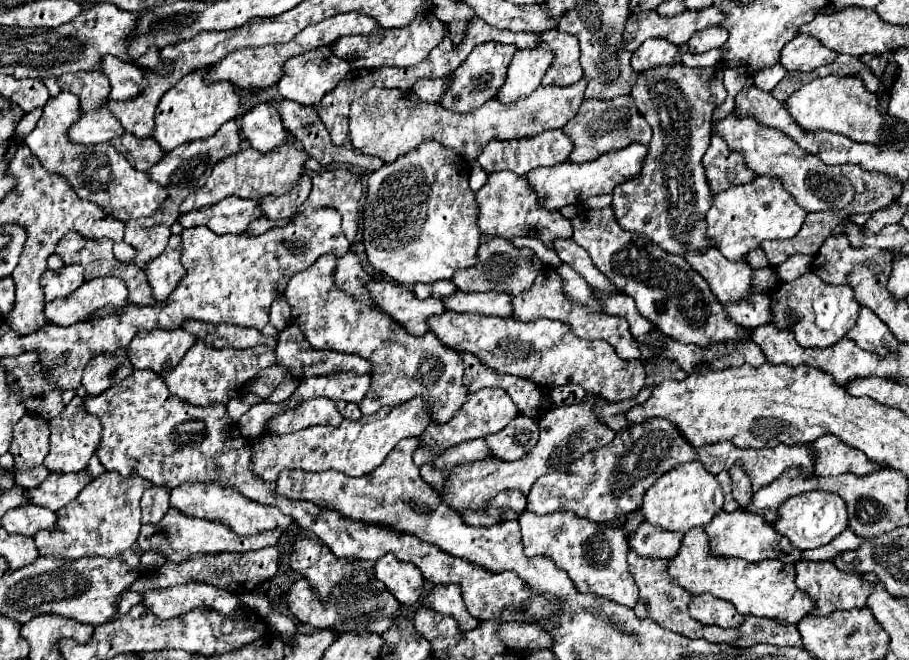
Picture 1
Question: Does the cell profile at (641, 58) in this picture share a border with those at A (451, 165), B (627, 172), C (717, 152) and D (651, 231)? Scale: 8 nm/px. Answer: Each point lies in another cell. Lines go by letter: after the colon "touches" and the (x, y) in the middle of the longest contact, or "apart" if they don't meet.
A: apart
B: apart
C: apart
D: touches (658, 65)

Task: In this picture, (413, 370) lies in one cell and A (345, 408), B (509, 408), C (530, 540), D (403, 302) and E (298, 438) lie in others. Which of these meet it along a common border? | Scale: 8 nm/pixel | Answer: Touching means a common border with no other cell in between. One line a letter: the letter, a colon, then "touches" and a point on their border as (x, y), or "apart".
A: touches (360, 410)
B: touches (454, 414)
C: apart
D: touches (403, 327)
E: touches (402, 404)

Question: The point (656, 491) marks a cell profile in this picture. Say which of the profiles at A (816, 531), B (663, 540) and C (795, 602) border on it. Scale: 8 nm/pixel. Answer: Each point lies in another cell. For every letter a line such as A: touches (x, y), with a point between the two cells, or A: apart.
A: apart
B: touches (663, 528)
C: touches (693, 526)

